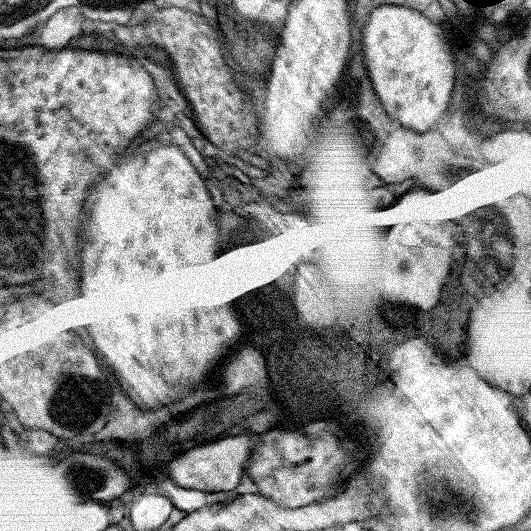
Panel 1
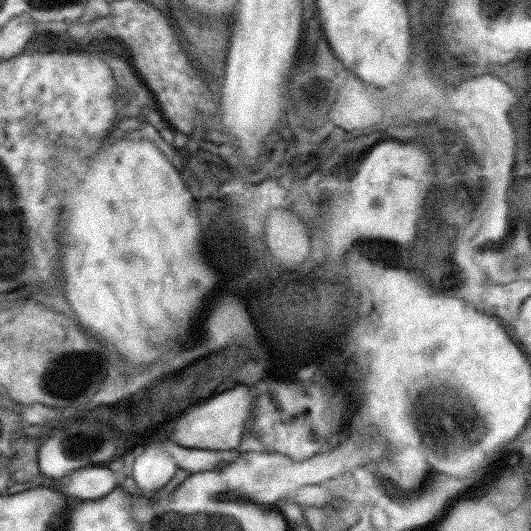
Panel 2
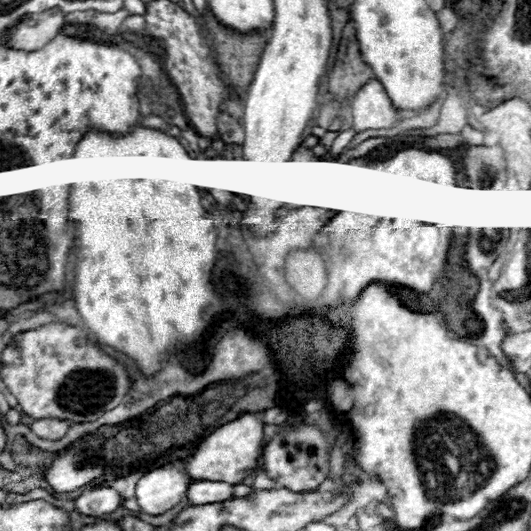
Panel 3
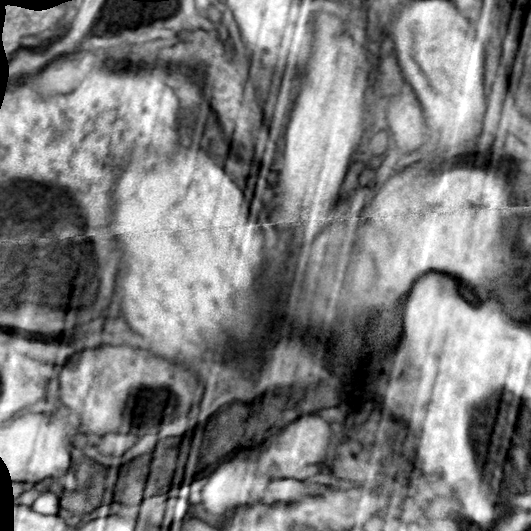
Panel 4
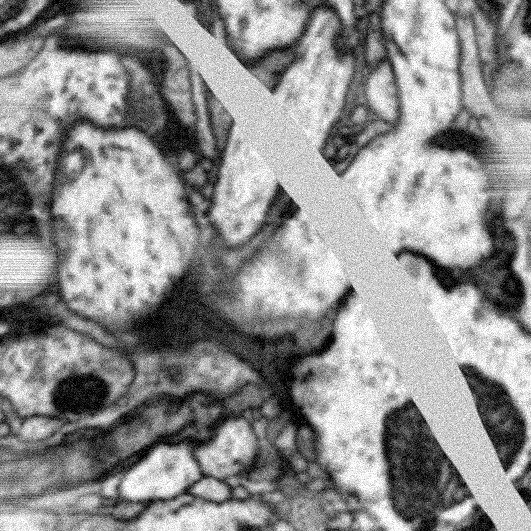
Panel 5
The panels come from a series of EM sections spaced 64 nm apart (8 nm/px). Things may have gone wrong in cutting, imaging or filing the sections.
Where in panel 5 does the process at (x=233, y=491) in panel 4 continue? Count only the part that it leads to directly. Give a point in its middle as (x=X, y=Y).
(x=168, y=470)

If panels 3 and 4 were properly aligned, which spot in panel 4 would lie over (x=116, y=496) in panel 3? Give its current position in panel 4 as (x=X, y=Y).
(x=182, y=505)

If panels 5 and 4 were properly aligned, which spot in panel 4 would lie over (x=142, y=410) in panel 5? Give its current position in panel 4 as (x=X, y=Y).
(x=218, y=418)

